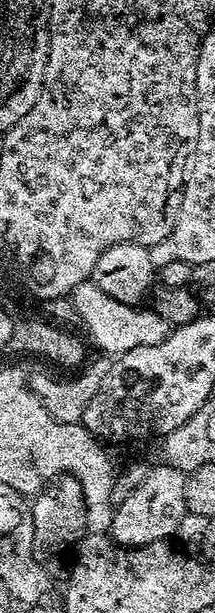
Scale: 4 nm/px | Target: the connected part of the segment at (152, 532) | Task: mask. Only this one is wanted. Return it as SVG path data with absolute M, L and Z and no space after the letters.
M160 464L148 471L146 478L134 491L115 507L111 537L119 546L146 546L152 542L172 539L173 533L187 518L185 508L186 471L168 464Z

